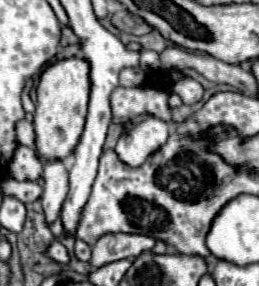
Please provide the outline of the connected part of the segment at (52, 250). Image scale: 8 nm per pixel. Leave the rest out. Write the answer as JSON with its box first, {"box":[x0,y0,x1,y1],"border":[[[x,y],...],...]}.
{"box":[46,241,68,263],"border":[[[50,241],[48,247],[46,247],[46,257],[58,261],[58,263],[68,263],[68,253],[66,253],[66,247],[60,243],[60,241]]]}

